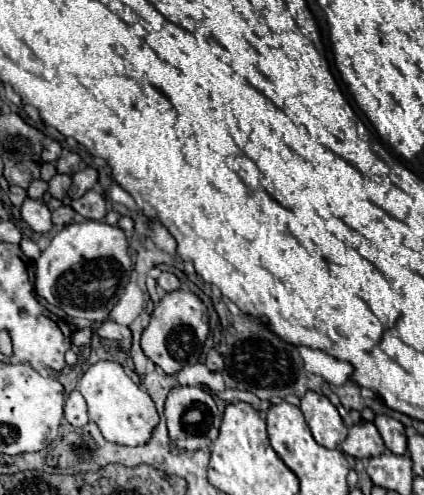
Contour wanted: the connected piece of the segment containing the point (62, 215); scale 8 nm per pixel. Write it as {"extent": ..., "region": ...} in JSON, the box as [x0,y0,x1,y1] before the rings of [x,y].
{"extent":[53,206,75,228],"region":[[[61,206],[61,208],[57,208],[57,210],[53,212],[53,224],[59,226],[59,228],[63,228],[63,226],[67,226],[69,222],[73,222],[73,216],[75,216],[75,212],[73,212],[71,206]]]}

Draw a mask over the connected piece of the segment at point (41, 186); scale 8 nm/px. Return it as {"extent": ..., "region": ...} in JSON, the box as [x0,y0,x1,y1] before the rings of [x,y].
{"extent":[27,180,47,200],"region":[[[33,180],[31,186],[27,188],[27,198],[39,200],[39,198],[45,196],[45,192],[47,192],[47,182],[43,182],[43,180]]]}

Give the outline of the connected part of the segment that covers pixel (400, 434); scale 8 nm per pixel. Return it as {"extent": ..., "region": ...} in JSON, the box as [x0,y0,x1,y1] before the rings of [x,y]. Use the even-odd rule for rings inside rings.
{"extent":[375,416,407,454],"region":[[[375,416],[375,426],[385,442],[385,446],[393,454],[405,454],[407,452],[407,438],[405,438],[405,428],[401,422],[389,418],[389,416]]]}

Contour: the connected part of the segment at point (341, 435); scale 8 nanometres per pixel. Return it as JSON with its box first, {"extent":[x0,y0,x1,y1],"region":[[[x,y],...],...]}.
{"extent":[301,392,347,448],"region":[[[307,392],[301,398],[301,412],[317,444],[325,448],[337,448],[347,438],[347,426],[327,396]]]}

